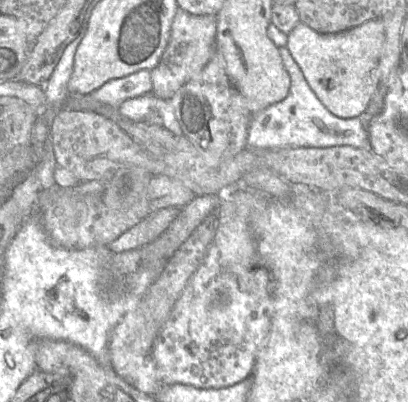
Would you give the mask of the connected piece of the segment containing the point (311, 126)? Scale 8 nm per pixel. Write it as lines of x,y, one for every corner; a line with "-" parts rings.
285,46
278,48
278,50
283,66
290,77
290,89
288,95
282,101
253,114
248,131
247,148
256,151
289,147
352,146
355,148
370,148
367,125
363,116
342,119
330,113
306,82
288,48

